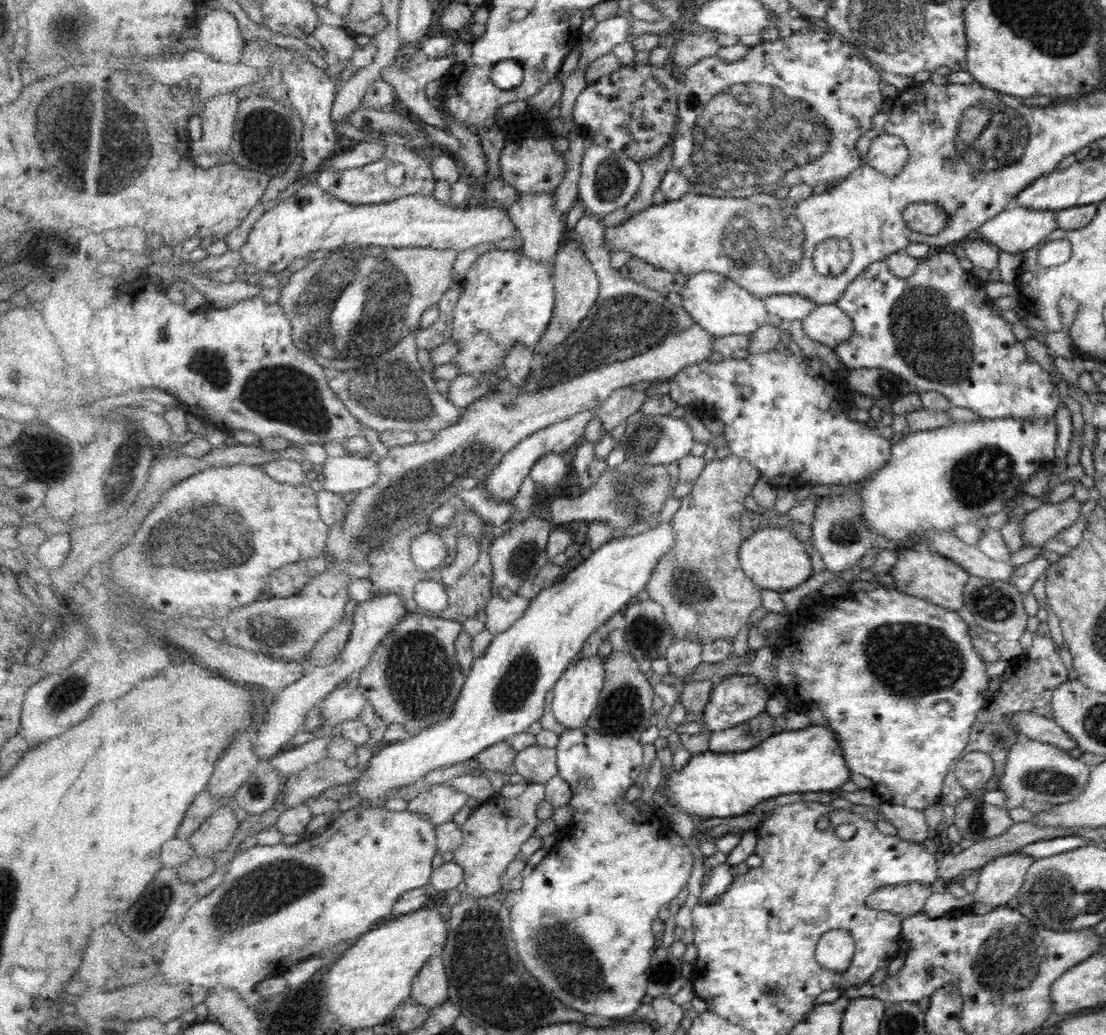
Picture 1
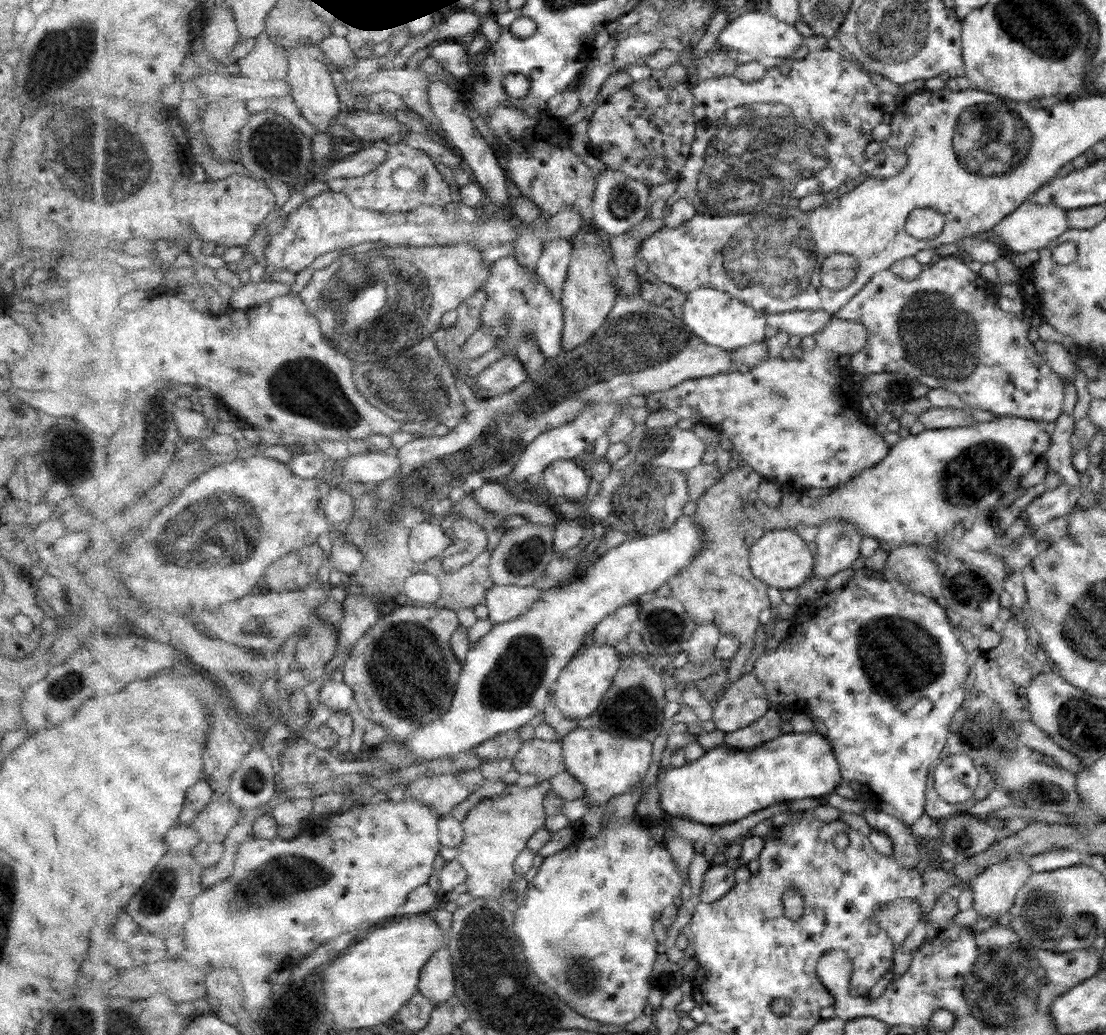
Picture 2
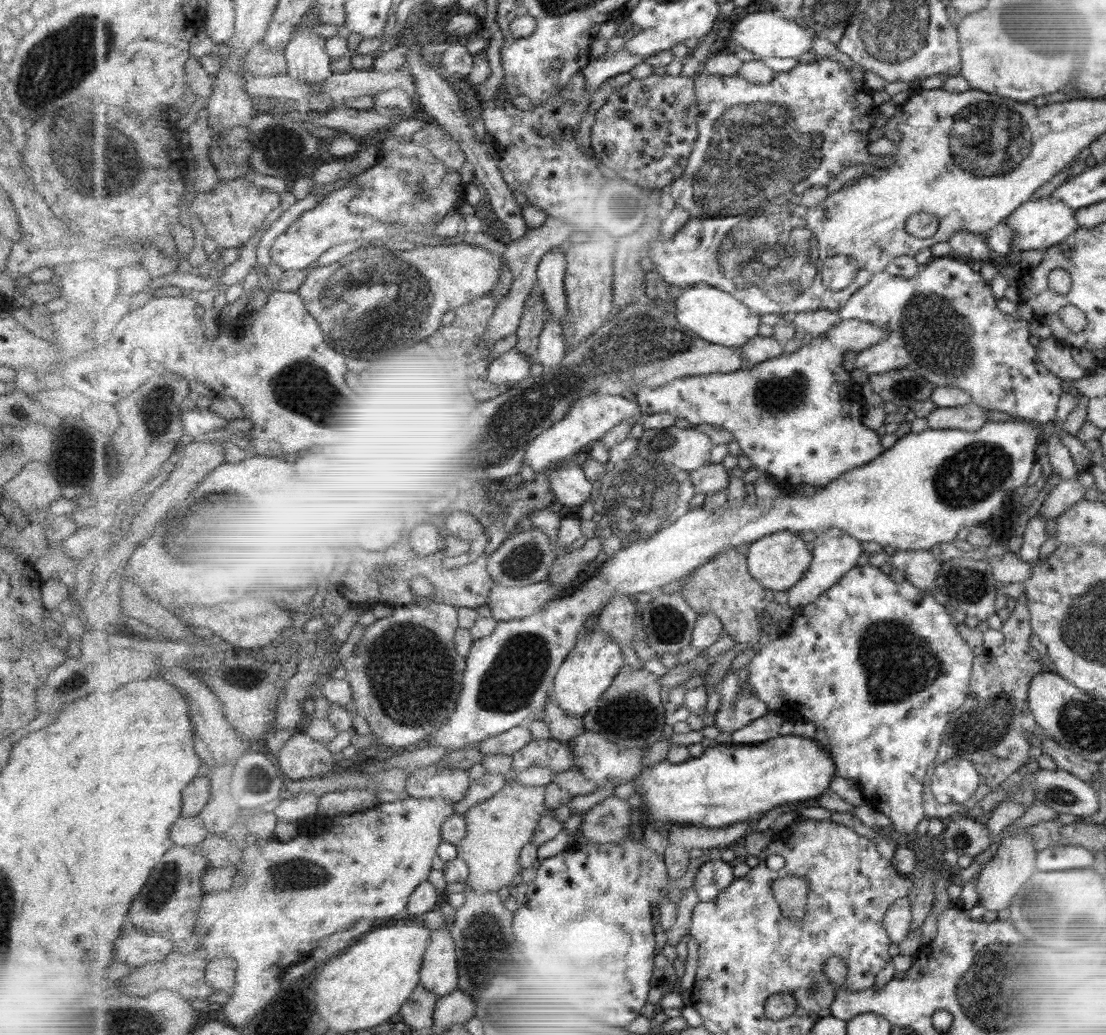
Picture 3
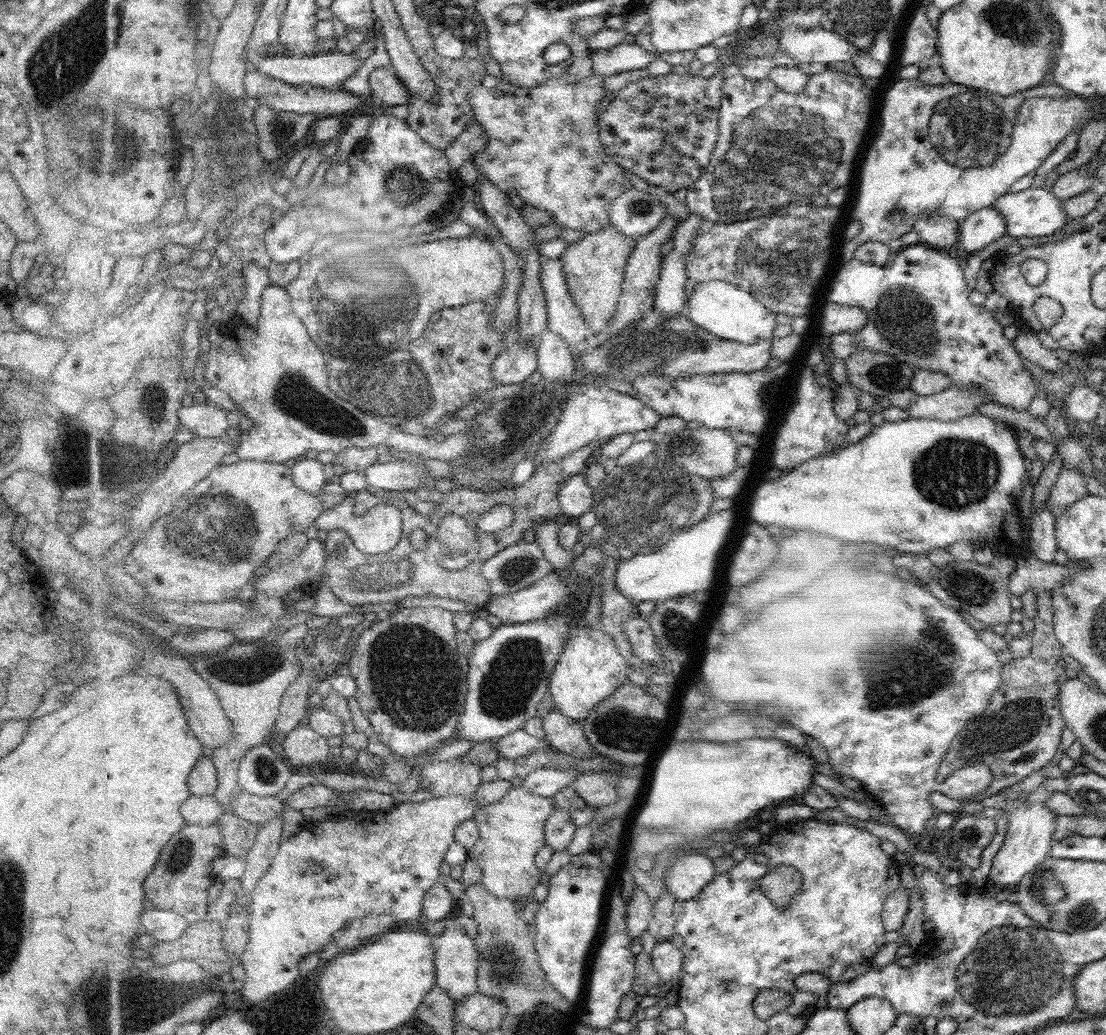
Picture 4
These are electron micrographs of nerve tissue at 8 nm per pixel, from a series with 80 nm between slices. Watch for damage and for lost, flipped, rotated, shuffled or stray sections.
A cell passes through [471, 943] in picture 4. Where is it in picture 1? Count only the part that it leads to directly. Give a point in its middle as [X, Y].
[432, 987]

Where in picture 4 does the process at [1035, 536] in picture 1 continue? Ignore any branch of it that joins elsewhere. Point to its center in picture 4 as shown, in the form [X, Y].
[1071, 486]

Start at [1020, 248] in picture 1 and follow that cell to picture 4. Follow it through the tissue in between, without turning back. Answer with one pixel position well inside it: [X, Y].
[1032, 213]

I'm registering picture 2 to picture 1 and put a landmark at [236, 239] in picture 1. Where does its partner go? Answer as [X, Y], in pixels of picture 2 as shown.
[252, 244]

